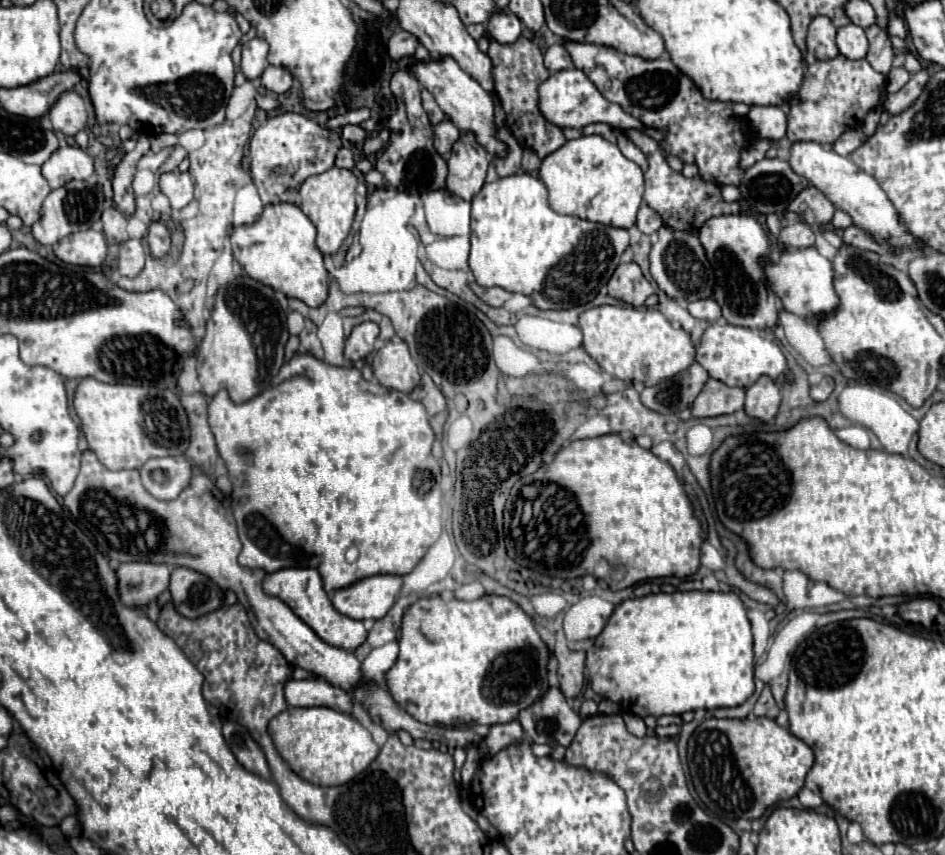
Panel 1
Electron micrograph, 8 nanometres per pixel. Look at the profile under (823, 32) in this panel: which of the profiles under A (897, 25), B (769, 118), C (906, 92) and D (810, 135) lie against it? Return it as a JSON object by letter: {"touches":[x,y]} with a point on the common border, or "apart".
{"A":"apart","B":"apart","C":"apart","D":{"touches":[822,59]}}

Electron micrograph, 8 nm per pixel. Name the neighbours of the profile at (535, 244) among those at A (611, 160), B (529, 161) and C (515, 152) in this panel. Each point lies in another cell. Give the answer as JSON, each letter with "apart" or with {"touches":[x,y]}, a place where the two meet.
{"A":{"touches":[574,215]},"B":{"touches":[529,172]},"C":{"touches":[511,174]}}

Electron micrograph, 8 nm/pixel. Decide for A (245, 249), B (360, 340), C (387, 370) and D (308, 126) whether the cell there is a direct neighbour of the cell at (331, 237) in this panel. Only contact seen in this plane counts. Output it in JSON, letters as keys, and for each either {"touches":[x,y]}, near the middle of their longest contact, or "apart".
{"A":{"touches":[313,225]},"B":"apart","C":"apart","D":{"touches":[308,177]}}

